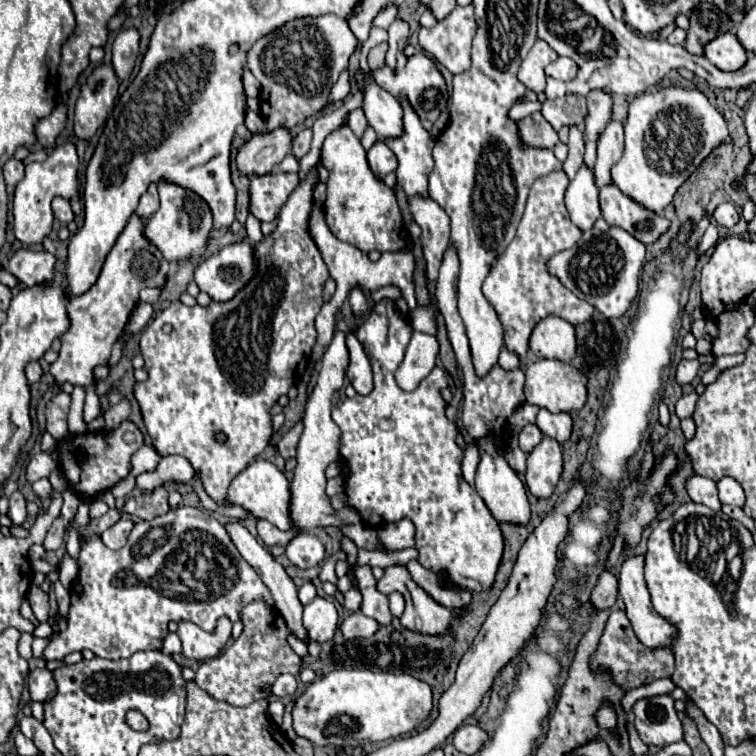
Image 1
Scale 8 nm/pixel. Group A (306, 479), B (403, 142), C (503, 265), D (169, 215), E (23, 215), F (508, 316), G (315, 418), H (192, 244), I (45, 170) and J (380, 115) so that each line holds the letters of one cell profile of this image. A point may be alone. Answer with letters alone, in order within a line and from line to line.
A G
B
C F
D H
E I
J

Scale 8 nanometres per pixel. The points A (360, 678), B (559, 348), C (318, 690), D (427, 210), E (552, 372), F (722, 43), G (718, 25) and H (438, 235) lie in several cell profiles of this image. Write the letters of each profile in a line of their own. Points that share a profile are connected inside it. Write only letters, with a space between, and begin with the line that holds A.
A C
B
D H
E
F
G

